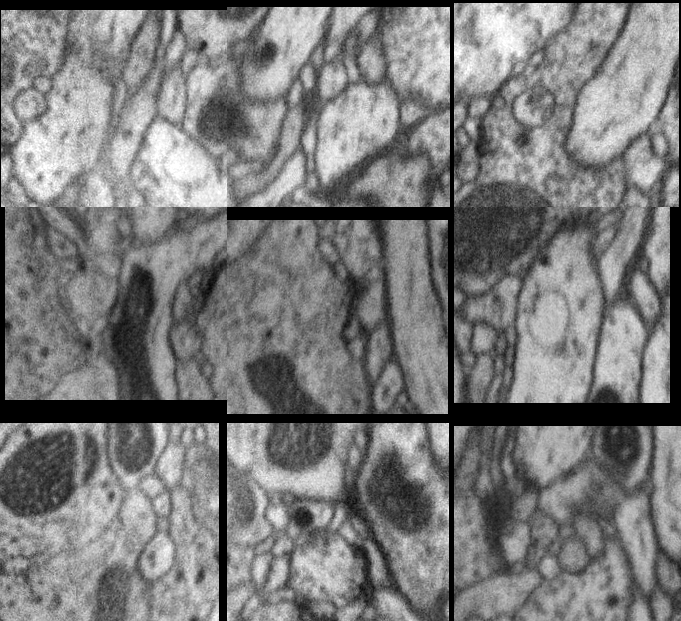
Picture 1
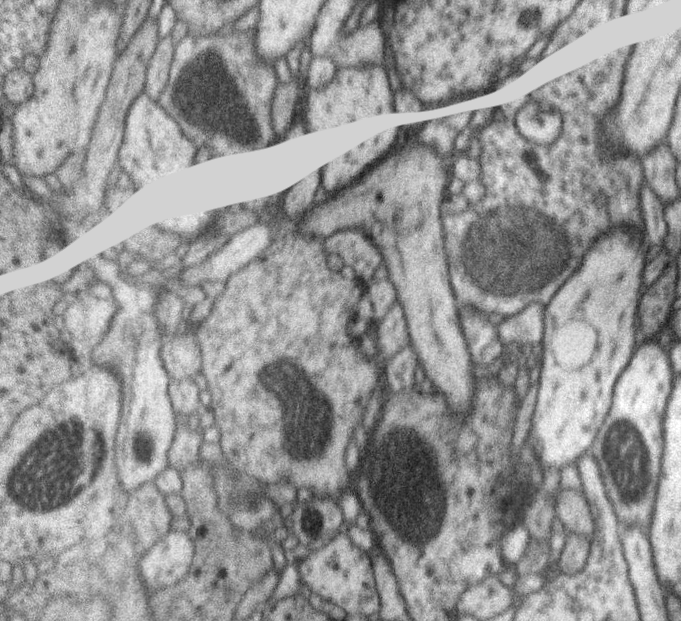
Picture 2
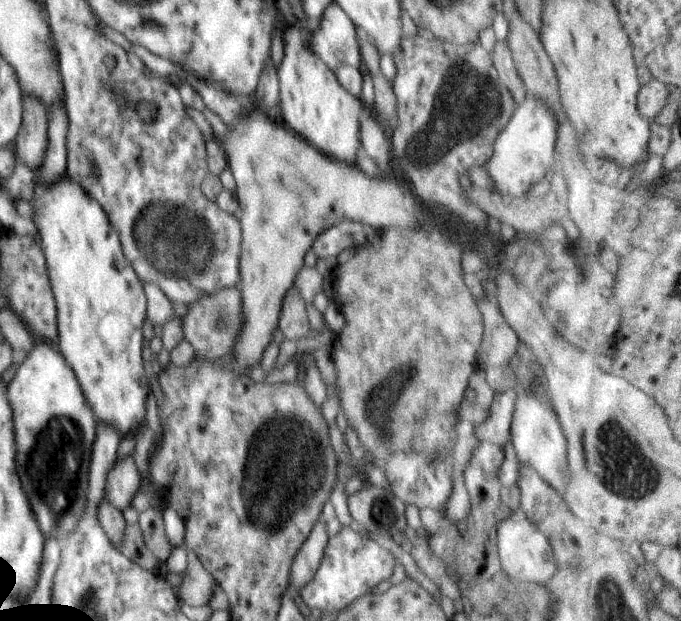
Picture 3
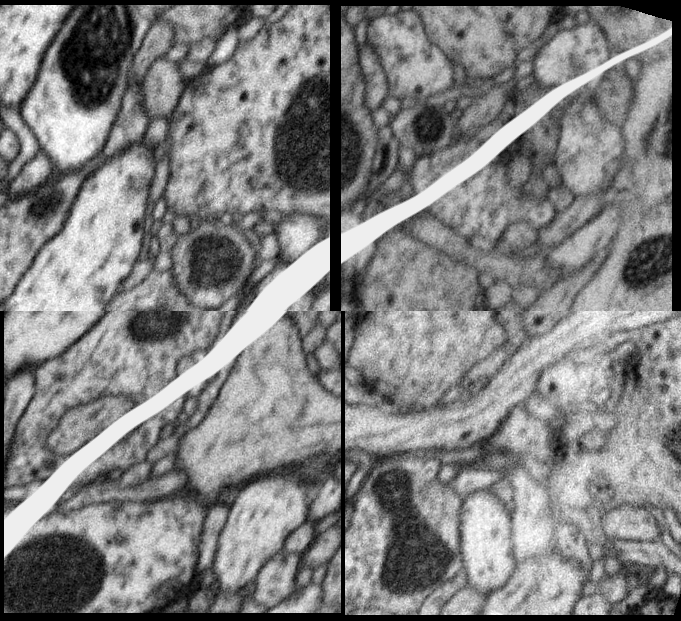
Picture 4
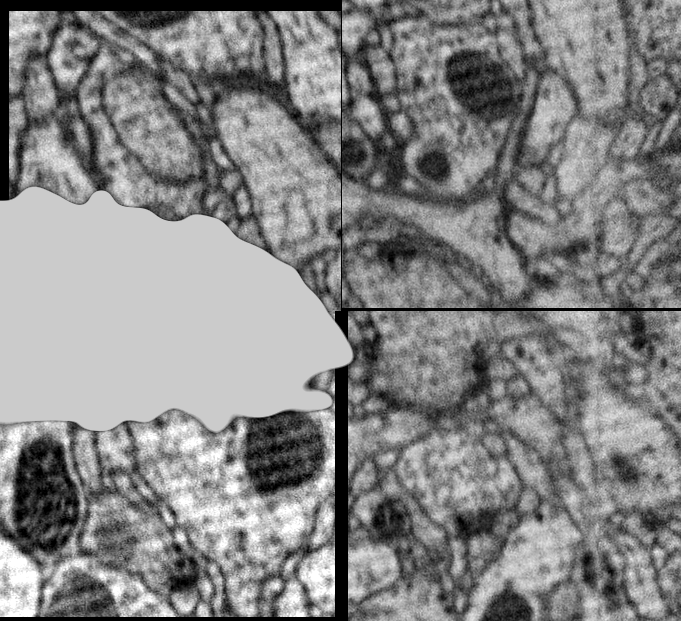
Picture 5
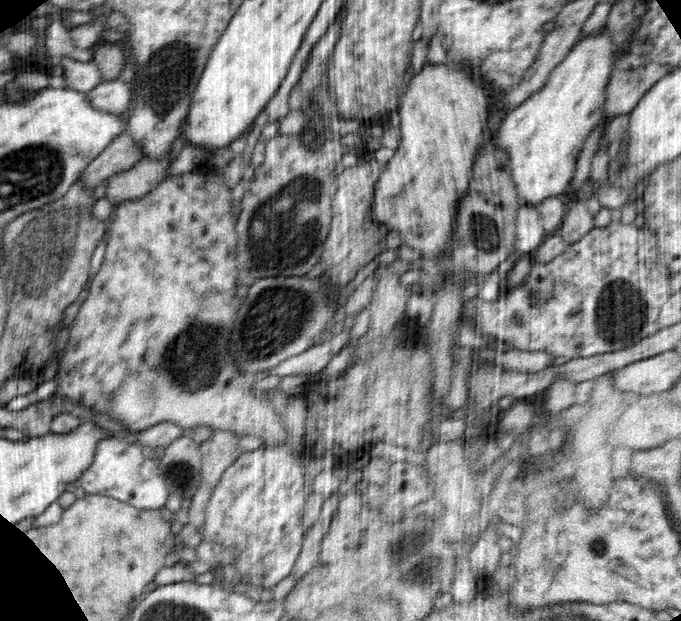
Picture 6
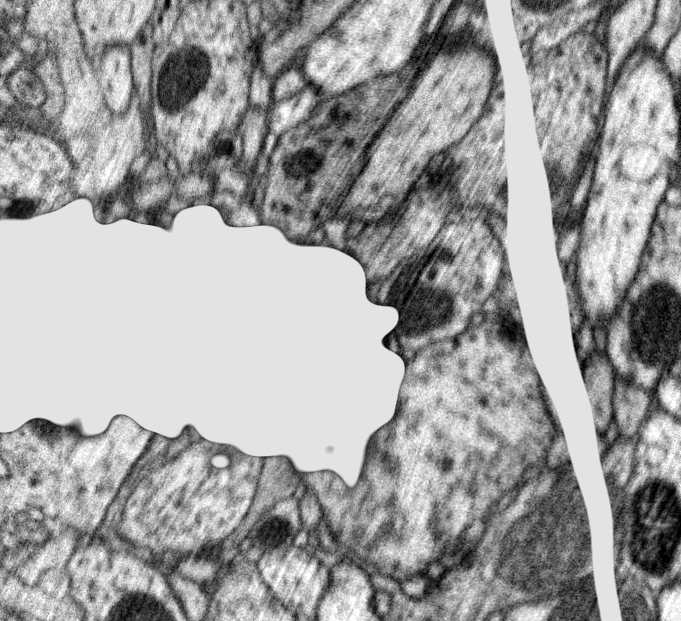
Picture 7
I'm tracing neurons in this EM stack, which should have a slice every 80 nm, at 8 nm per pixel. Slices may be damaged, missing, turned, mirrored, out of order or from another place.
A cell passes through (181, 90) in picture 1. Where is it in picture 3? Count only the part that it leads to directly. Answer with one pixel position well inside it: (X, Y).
(501, 61)

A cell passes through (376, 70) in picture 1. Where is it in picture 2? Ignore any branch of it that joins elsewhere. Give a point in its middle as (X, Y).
(365, 46)

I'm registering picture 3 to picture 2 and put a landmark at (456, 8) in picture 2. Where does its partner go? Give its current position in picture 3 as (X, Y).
(214, 4)

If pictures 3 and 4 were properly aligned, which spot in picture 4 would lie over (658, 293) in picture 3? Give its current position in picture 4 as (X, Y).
(647, 422)

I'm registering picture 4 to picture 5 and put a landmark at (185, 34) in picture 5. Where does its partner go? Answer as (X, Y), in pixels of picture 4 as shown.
(110, 537)

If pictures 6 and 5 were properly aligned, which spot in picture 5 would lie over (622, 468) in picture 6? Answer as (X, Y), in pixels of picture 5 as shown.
(623, 163)

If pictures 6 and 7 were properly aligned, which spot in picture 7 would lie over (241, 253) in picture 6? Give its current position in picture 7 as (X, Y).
(429, 341)

